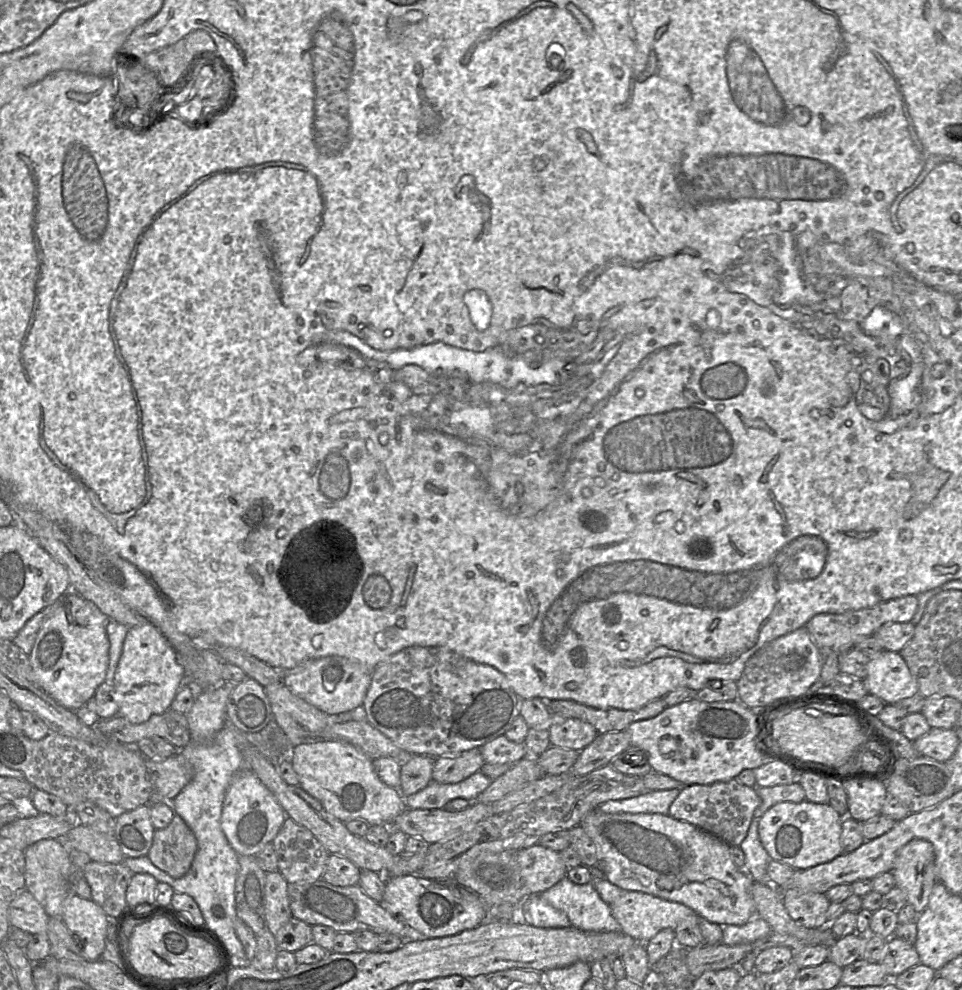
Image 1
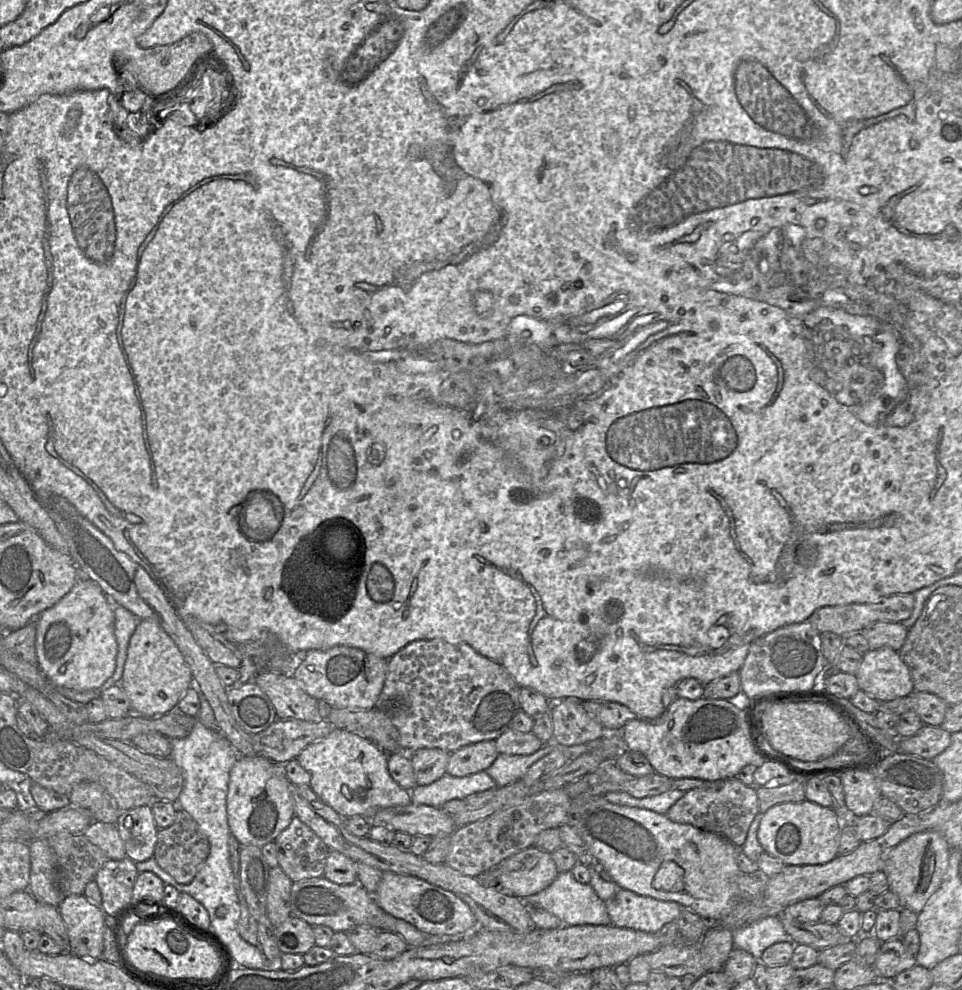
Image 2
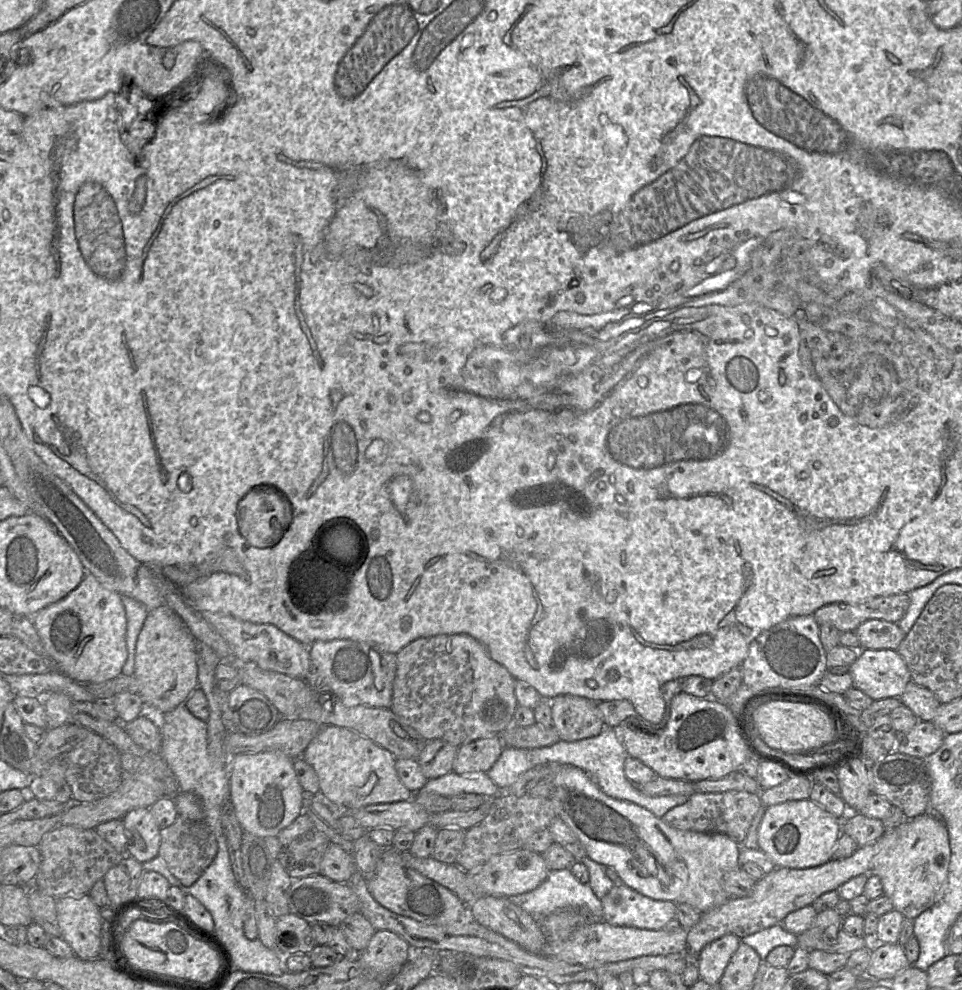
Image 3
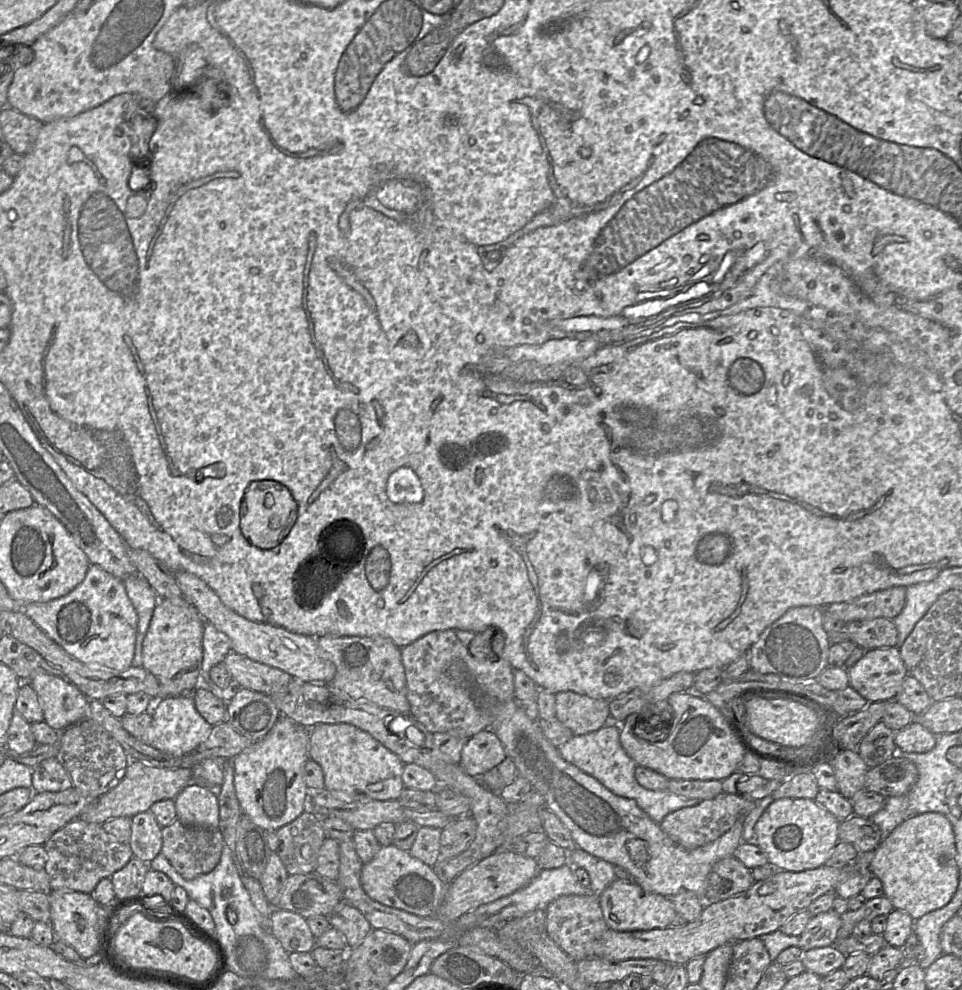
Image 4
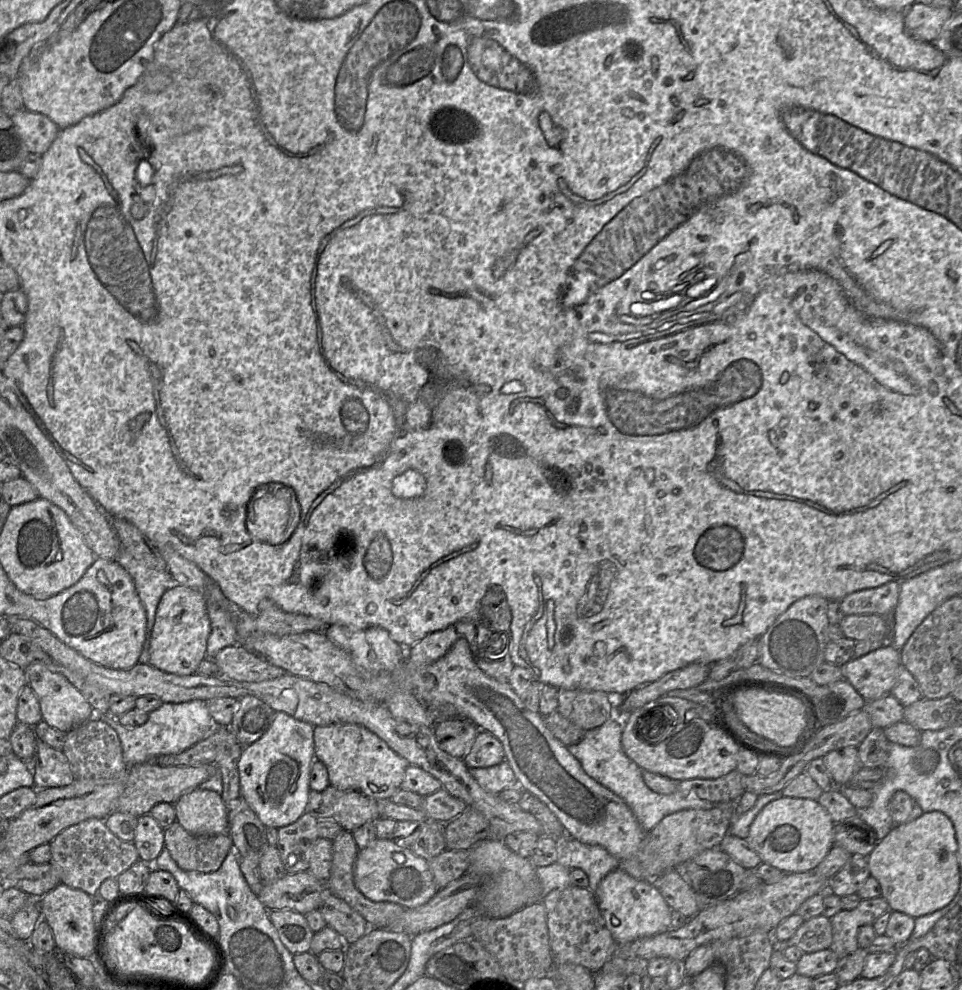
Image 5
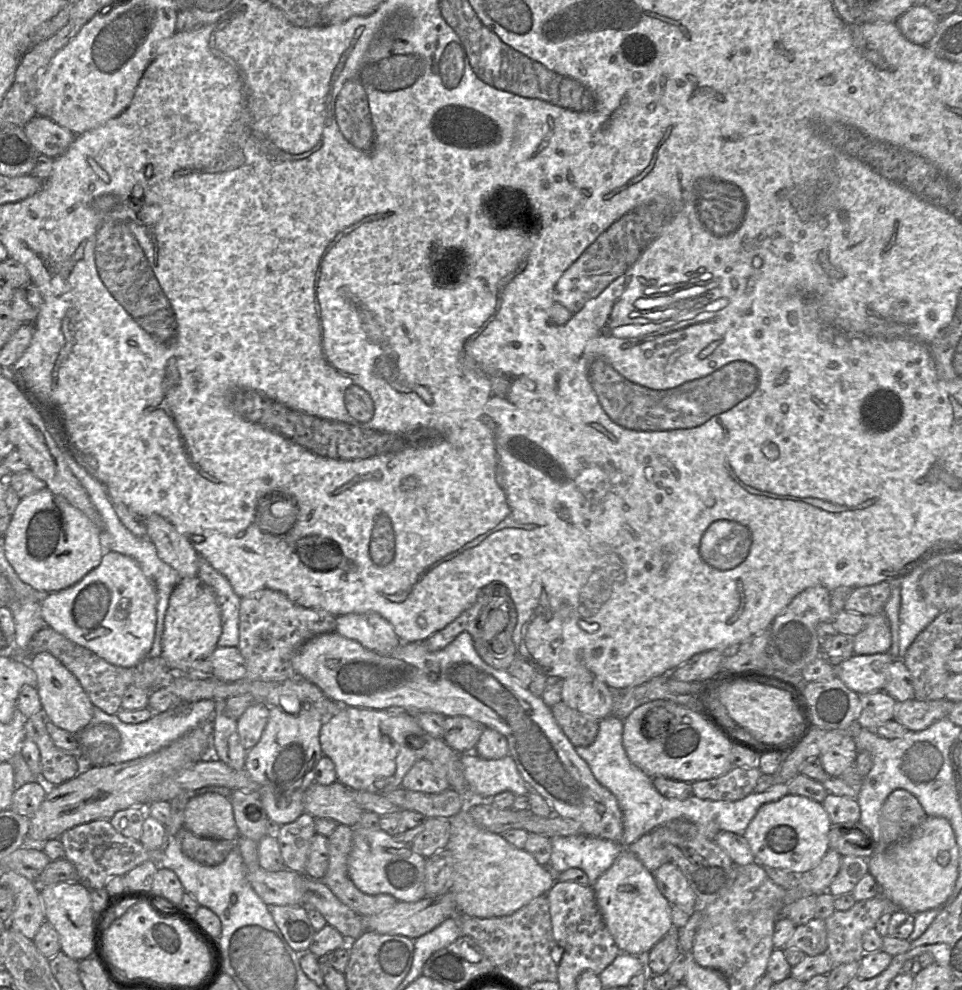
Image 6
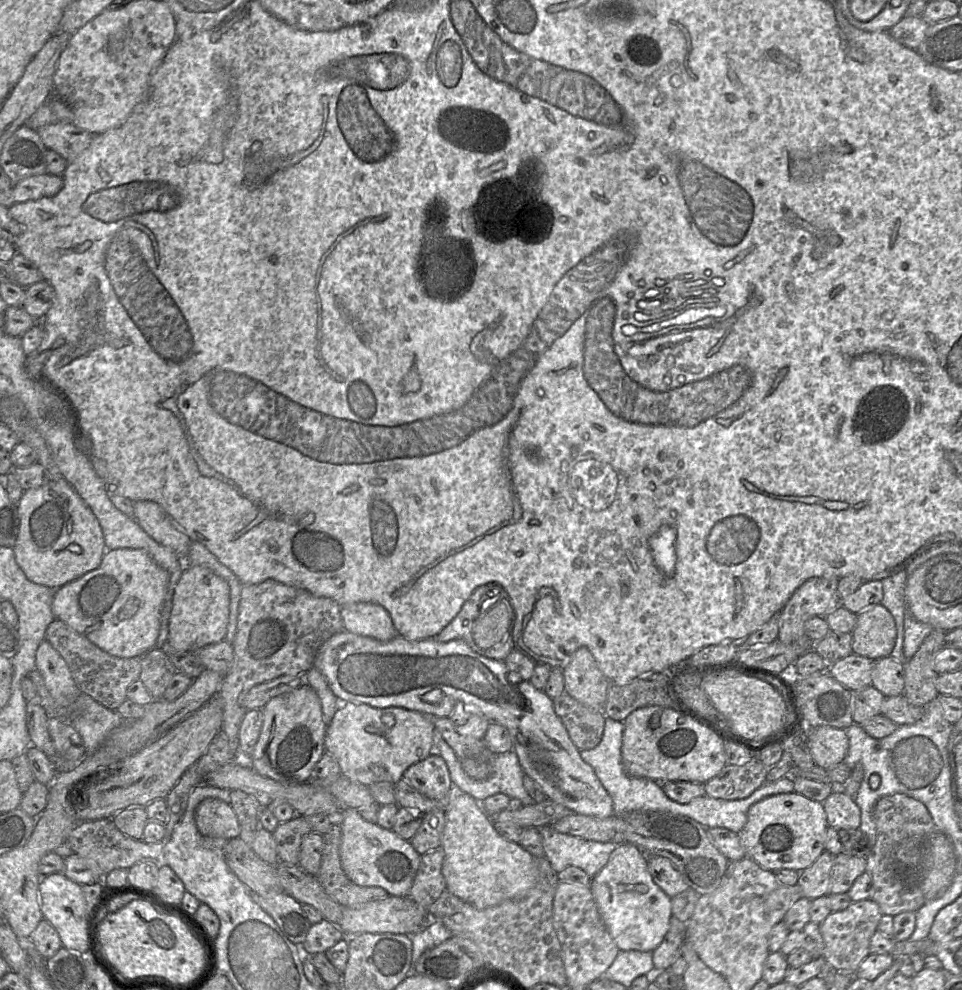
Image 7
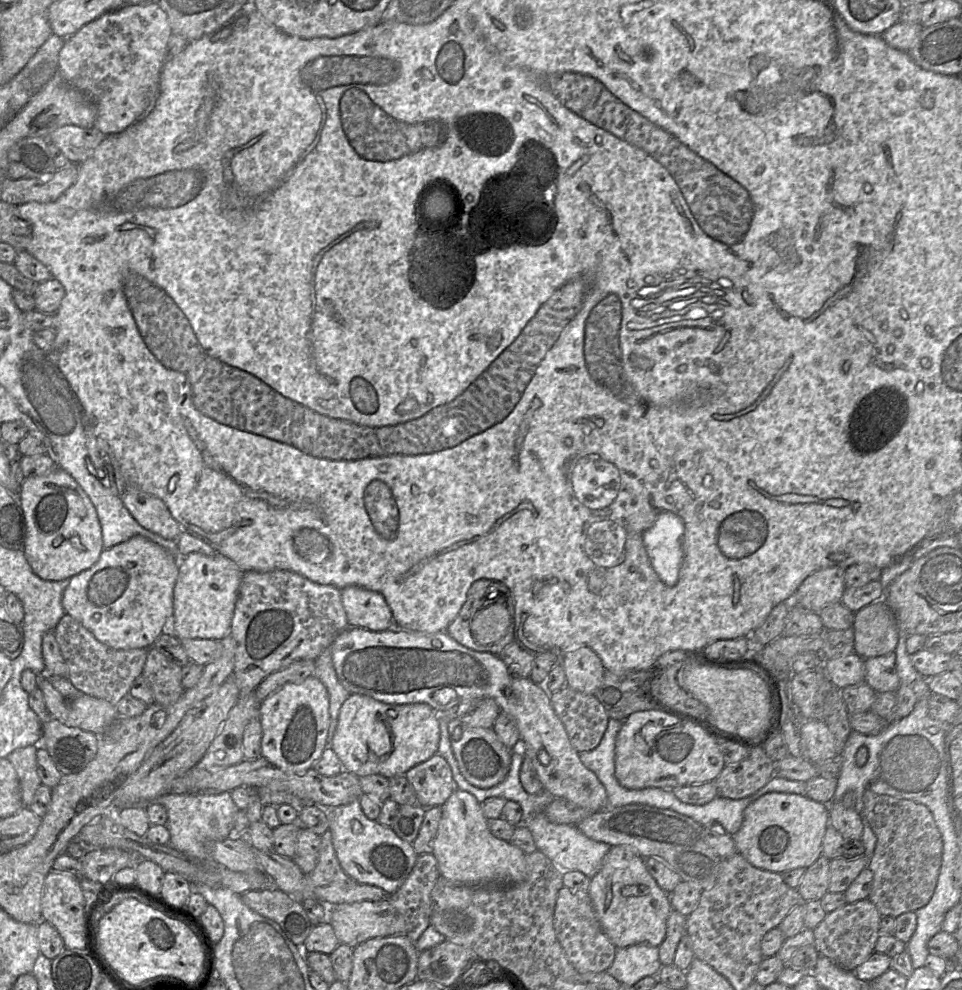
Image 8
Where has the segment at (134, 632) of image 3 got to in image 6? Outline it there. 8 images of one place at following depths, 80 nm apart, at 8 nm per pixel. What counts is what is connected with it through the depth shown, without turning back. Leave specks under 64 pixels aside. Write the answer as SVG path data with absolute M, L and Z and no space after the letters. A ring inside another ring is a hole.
M49 422L49 433L57 442L61 453L64 457L66 464L73 473L73 475L79 480L80 484L83 486L87 492L92 504L95 506L96 510L101 516L103 533L104 533L104 543L105 549L118 552L120 554L129 556L133 558L142 569L144 575L149 579L149 581L154 585L157 592L157 622L155 637L151 650L148 653L149 657L161 656L162 646L161 639L164 631L165 615L169 605L170 596L180 581L180 576L177 571L172 568L169 564L164 562L157 553L156 546L149 538L140 538L132 534L119 520L116 512L114 511L112 501L110 500L107 491L103 484L101 484L96 478L90 475L85 468L79 465L73 458L70 451L62 444L62 436L58 427L50 424Z

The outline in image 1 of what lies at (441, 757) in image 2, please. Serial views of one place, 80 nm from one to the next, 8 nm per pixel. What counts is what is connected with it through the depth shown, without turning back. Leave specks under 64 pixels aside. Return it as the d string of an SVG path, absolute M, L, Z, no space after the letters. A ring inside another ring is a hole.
M414 755L401 764L399 792L405 798L432 782L432 771L435 758Z

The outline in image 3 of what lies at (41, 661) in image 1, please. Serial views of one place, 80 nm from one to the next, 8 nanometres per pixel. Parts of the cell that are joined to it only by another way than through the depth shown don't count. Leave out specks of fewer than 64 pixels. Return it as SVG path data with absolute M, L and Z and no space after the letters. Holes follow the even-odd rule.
M85 573L80 584L65 597L40 609L33 615L32 621L55 669L70 679L81 684L101 683L122 673L128 658L127 618L122 596L104 586L91 573Z

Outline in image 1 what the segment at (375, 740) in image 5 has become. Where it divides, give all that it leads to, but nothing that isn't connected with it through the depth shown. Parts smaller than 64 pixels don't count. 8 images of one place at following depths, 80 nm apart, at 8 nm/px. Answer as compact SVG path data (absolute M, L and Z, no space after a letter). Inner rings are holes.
M318 741L298 744L293 748L291 763L299 778L298 785L343 823L361 819L369 825L386 825L391 829L393 820L407 809L399 790L379 779L373 759L350 743Z

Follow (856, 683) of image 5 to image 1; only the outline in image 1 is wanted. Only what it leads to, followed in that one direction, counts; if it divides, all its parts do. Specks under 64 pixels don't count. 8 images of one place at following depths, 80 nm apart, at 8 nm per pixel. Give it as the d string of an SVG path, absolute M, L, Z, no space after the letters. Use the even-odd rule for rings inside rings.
M882 650L871 657L863 680L868 693L895 704L918 693L917 681L899 652Z

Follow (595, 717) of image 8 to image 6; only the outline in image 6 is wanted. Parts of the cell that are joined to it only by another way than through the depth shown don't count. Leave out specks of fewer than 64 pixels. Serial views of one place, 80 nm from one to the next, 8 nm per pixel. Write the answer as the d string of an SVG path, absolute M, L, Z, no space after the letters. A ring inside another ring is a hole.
M562 701L552 706L551 712L574 747L585 747L594 742L599 720L570 708Z

